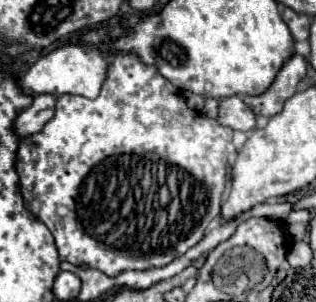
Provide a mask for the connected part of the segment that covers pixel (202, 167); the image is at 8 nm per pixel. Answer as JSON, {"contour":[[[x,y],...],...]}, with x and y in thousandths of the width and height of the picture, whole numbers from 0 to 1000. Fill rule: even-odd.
{"contour":[[[339,179],[345,199],[345,245],[326,272],[326,291],[301,331],[269,318],[206,311],[180,325],[174,384],[136,417],[130,437],[98,444],[66,464],[54,497],[54,576],[60,576],[60,623],[92,702],[104,702],[168,775],[187,854],[212,861],[237,881],[275,874],[282,887],[307,887],[339,914],[364,914],[389,894],[472,894],[535,874],[541,861],[579,848],[604,815],[617,815],[661,735],[693,715],[699,656],[718,623],[718,570],[725,570],[725,510],[744,503],[737,483],[737,430],[699,417],[687,397],[604,364],[585,344],[585,325],[566,291],[554,291],[528,258],[516,258],[484,219],[446,212],[440,192],[415,179]]]}

